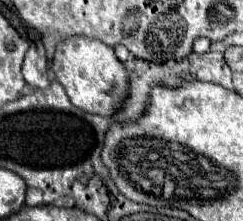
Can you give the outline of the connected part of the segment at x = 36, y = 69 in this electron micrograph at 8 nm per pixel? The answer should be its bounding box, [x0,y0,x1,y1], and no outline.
[22,42,50,90]

